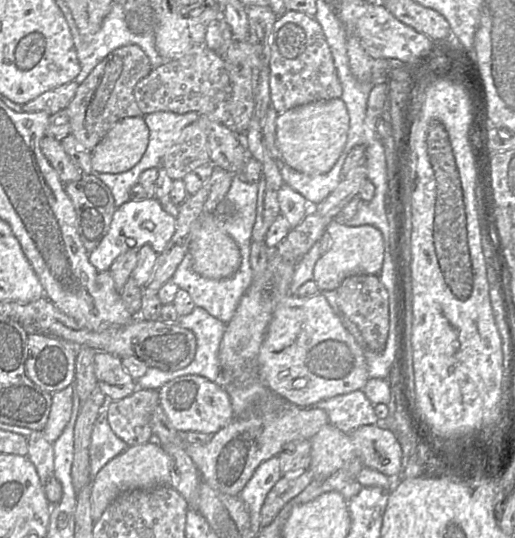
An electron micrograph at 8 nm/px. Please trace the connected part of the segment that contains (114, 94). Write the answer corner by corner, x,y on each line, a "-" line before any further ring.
127,44
110,52
78,84
72,100
65,108
70,120
70,129
78,145
92,152
113,125
126,117
143,117
135,97
134,87
152,70
150,60
142,48

